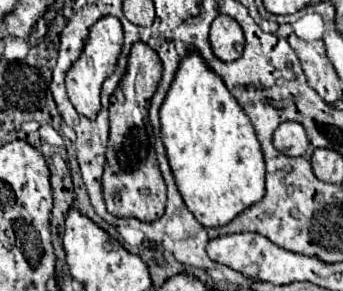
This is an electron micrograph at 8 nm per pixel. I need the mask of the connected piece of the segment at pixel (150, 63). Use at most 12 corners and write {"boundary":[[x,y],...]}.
{"boundary":[[136,42],[110,96],[102,190],[118,218],[154,222],[166,184],[148,122],[162,78]]}

